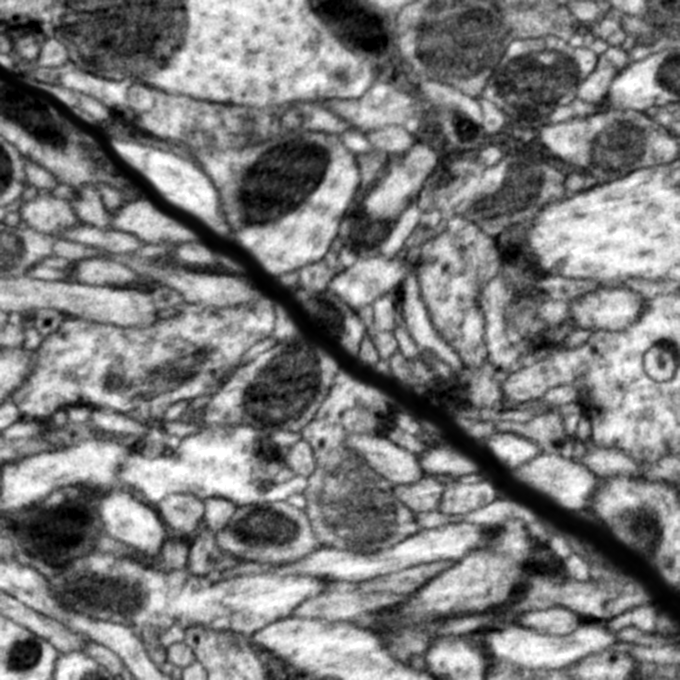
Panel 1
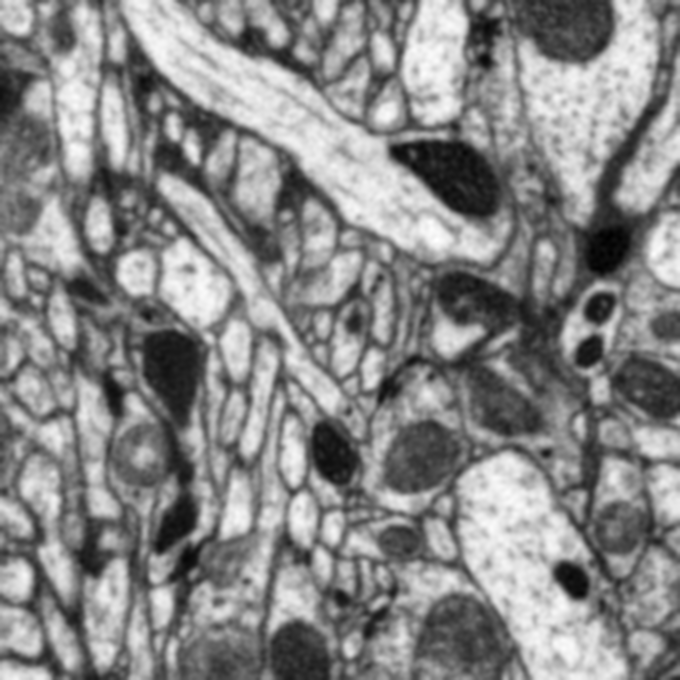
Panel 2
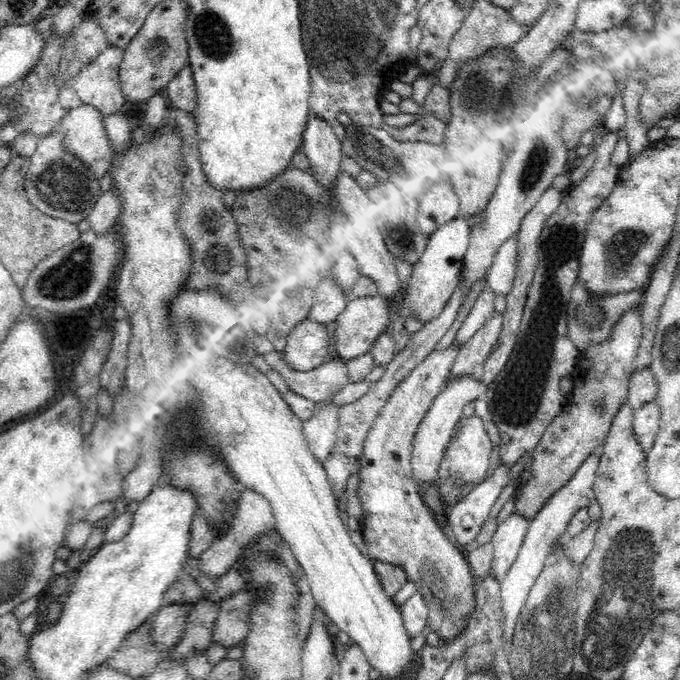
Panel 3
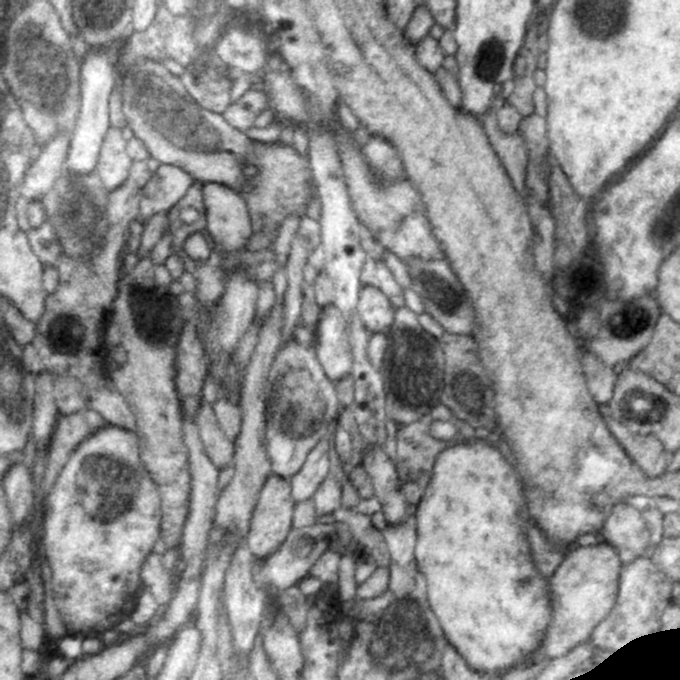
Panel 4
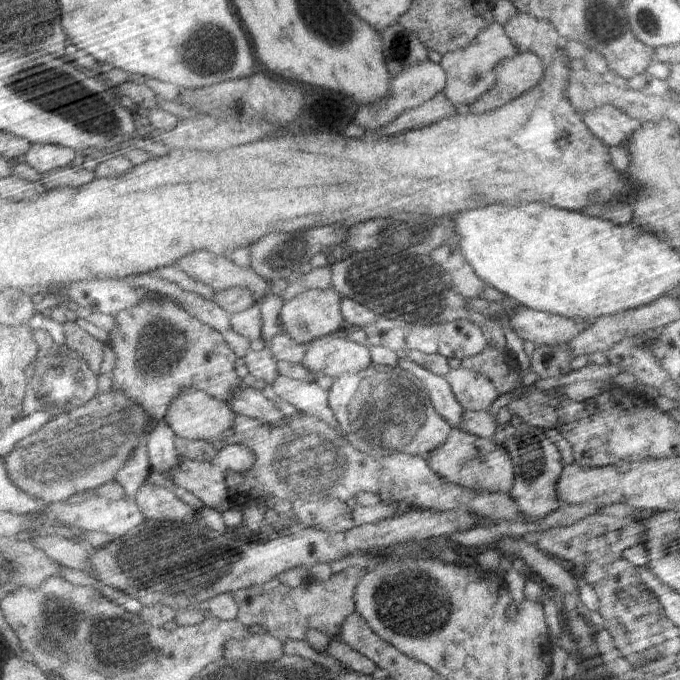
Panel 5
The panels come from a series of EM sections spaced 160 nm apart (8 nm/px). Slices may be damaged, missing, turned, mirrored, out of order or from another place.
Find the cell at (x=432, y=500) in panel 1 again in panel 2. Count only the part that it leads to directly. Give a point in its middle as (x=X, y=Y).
(x=232, y=417)

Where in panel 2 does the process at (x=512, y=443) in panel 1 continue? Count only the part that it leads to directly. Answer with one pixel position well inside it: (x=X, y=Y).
(x=333, y=522)

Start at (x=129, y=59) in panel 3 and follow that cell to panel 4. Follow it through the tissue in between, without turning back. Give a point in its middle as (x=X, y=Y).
(x=583, y=590)

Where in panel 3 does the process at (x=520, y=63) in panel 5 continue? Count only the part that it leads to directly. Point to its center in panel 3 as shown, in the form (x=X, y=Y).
(x=82, y=128)

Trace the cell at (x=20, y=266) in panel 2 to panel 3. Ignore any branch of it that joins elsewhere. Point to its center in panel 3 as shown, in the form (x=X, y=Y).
(x=578, y=547)

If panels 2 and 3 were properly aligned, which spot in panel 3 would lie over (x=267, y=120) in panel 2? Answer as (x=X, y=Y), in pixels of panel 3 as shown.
(x=352, y=566)

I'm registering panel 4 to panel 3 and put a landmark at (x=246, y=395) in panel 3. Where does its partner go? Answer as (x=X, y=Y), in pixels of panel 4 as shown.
(x=421, y=247)

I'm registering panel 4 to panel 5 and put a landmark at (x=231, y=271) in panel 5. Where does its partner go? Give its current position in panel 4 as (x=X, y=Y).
(x=380, y=216)

